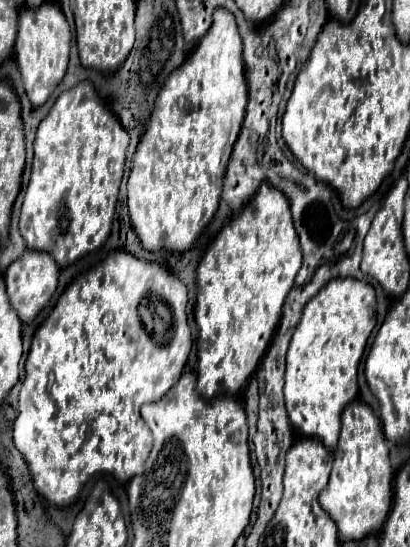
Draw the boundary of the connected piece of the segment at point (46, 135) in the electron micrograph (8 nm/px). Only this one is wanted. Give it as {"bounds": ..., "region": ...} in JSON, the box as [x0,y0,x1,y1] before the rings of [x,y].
{"bounds":[19,81,129,267],"region":[[[83,81],[59,95],[49,115],[41,121],[37,129],[33,171],[19,221],[27,249],[43,249],[55,257],[59,267],[67,267],[75,263],[79,257],[99,249],[107,241],[125,169],[127,145],[129,145],[127,131],[123,129],[119,119],[103,105],[95,87],[89,81]]]}

